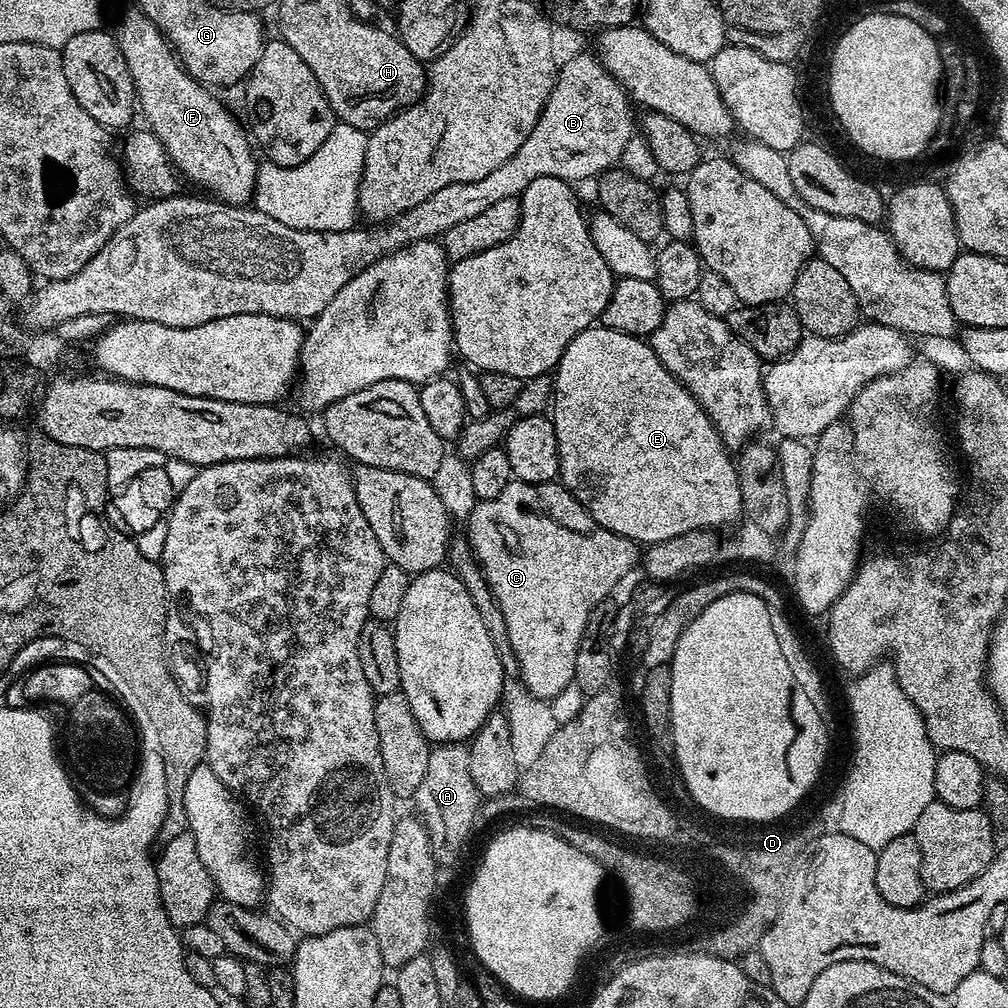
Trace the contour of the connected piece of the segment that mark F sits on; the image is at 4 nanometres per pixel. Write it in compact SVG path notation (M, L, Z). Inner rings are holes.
M129 7L129 12L120 16L120 21L114 27L114 35L118 42L118 50L122 50L122 58L130 66L130 78L134 78L136 99L139 111L144 112L148 119L147 127L160 139L162 146L168 151L168 157L176 165L177 172L185 181L197 184L209 197L215 198L221 204L239 204L248 206L253 203L256 195L256 169L258 159L252 153L253 141L246 131L245 125L240 124L228 113L228 108L215 96L211 87L205 86L189 74L174 55L174 49L167 38L146 18L141 8Z

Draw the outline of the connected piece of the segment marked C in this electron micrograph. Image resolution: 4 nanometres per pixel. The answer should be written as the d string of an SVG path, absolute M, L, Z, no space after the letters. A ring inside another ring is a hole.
M514 478L498 498L477 502L466 525L466 538L506 620L506 631L521 667L521 679L535 699L551 701L575 681L574 662L578 658L589 608L602 600L608 588L615 586L617 576L624 573L632 561L641 559L641 549L635 540L614 534L594 522L559 482L531 484Z

